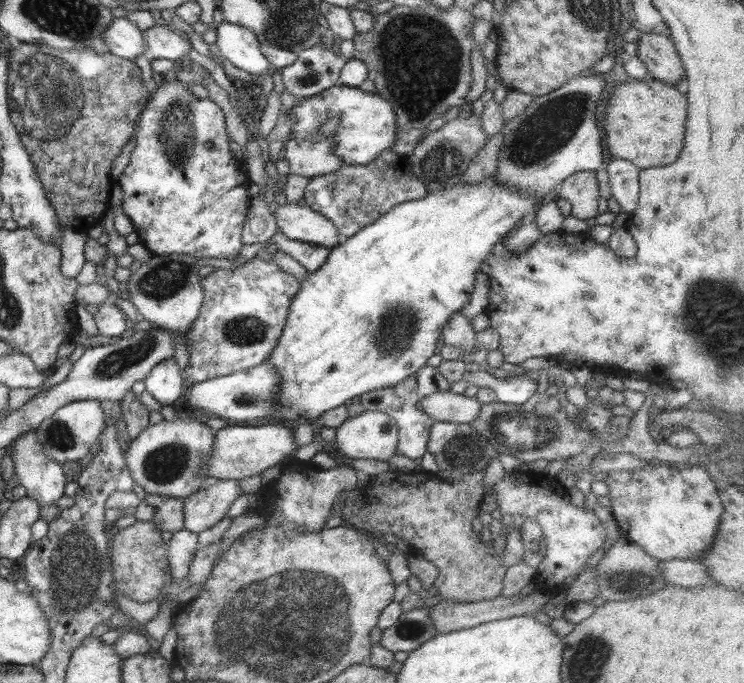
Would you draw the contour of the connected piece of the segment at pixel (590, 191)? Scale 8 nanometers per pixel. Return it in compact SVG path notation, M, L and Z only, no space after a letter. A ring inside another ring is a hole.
M577 171L561 182L556 198L571 205L570 216L592 222L598 215L598 186L593 171Z

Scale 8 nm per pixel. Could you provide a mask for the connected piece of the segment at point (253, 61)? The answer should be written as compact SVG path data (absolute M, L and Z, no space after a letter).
M218 20L215 28L214 44L235 68L245 70L253 76L261 75L270 68L266 56L261 54L261 44L252 30L223 20Z

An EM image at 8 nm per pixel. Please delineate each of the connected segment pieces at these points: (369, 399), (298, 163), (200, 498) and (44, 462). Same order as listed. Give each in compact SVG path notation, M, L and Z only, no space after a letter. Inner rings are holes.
M423 365L413 374L406 376L402 381L391 388L382 388L366 392L359 397L359 404L365 411L384 412L390 416L398 426L397 452L415 462L421 459L427 448L427 437L430 424L433 422L420 408L418 402L424 396L433 393L449 391L449 383L437 371L437 367Z
M330 118L320 125L318 136L313 140L295 141L289 138L283 145L281 156L289 165L289 174L313 178L337 170L342 160L332 152L332 132L336 119Z
M237 480L203 482L195 492L182 498L183 529L198 533L211 528L225 517L231 502L241 494Z
M36 428L27 429L17 435L17 438L10 443L10 457L13 462L13 473L17 477L17 483L25 488L26 496L40 504L54 503L63 495L65 486L65 474L61 464L51 457L48 457L36 439Z

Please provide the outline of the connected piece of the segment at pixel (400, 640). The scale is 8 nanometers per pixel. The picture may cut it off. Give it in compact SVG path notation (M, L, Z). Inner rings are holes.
M428 607L401 613L389 628L382 631L379 645L389 652L408 652L419 648L438 632L433 626Z

